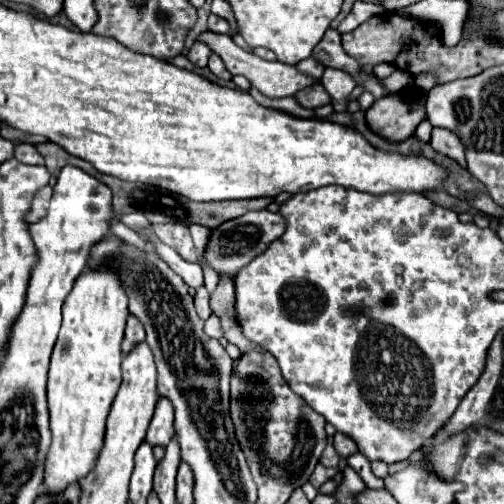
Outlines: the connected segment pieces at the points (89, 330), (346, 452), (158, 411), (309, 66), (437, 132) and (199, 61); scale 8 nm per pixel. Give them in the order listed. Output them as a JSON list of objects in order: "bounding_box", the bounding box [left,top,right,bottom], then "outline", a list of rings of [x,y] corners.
[{"bounding_box":[43,270,127,494],"outline":[[[85,270],[75,282],[63,304],[63,326],[59,338],[55,342],[49,366],[47,380],[47,404],[49,404],[49,420],[51,420],[51,448],[45,458],[45,478],[43,492],[61,494],[71,482],[79,482],[87,472],[95,468],[99,452],[103,448],[105,438],[105,420],[109,408],[115,400],[115,394],[121,386],[121,340],[127,322],[127,296],[121,290],[119,278],[113,272],[101,270]]]},{"bounding_box":[333,432,357,456],"outline":[[[337,432],[337,434],[333,436],[333,440],[335,440],[333,446],[335,446],[335,450],[337,450],[341,456],[351,456],[351,454],[357,452],[357,446],[355,446],[355,442],[353,442],[349,436]]]},{"bounding_box":[145,398,175,448],"outline":[[[159,398],[145,440],[151,446],[165,448],[169,444],[169,440],[173,438],[173,434],[175,434],[175,428],[173,428],[173,406],[171,406],[169,400]]]},{"bounding_box":[297,58,325,78],"outline":[[[307,58],[307,60],[303,60],[303,62],[299,62],[297,64],[297,68],[301,70],[301,72],[305,72],[305,74],[309,74],[309,76],[313,76],[313,78],[321,78],[323,76],[323,72],[325,72],[325,66],[323,64],[319,64],[315,58]]]},{"bounding_box":[431,128,467,168],"outline":[[[433,128],[433,136],[431,136],[431,146],[435,152],[443,154],[443,156],[449,156],[453,158],[461,168],[467,168],[467,162],[465,162],[465,148],[463,144],[459,142],[459,138],[445,130],[445,128]]]},{"bounding_box":[187,42,211,68],"outline":[[[195,42],[193,48],[189,50],[187,58],[189,58],[189,62],[193,62],[197,68],[205,68],[205,66],[207,66],[207,58],[209,58],[209,54],[211,54],[211,50],[209,50],[205,44]]]}]

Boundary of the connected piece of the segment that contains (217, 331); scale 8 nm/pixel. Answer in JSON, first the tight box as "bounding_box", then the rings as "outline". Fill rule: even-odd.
{"bounding_box":[205,314,223,338],"outline":[[[211,314],[211,318],[205,322],[205,334],[207,336],[211,336],[211,338],[221,338],[223,336],[223,330],[221,330],[221,322],[219,322],[219,318],[215,316],[215,314]]]}

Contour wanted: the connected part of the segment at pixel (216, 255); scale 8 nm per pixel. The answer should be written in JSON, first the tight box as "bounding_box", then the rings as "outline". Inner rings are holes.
{"bounding_box":[205,210,287,276],"outline":[[[259,210],[259,212],[247,212],[235,220],[229,220],[225,224],[221,224],[219,228],[213,230],[209,244],[207,244],[207,252],[205,252],[205,260],[209,266],[213,266],[219,274],[229,274],[235,276],[245,264],[249,264],[255,256],[259,256],[273,240],[277,240],[283,232],[285,232],[287,224],[285,218],[281,214],[269,212],[269,210]]]}

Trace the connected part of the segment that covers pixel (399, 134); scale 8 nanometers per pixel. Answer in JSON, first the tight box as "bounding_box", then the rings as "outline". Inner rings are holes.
{"bounding_box":[365,94,425,144],"outline":[[[391,94],[373,102],[365,112],[365,120],[375,134],[399,144],[413,136],[421,122],[421,114],[425,114],[425,108],[417,108],[417,104],[409,104],[407,100],[397,98],[397,94]]]}

